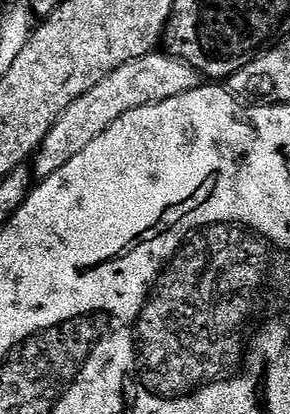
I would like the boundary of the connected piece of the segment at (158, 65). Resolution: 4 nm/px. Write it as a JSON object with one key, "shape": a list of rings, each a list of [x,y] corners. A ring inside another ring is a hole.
{"shape":[[[155,50],[147,56],[132,58],[132,62],[124,62],[124,66],[116,66],[108,78],[96,82],[88,94],[80,94],[60,118],[48,130],[44,142],[38,147],[32,157],[32,172],[38,180],[47,180],[60,166],[64,166],[69,159],[80,154],[92,138],[100,138],[116,118],[128,114],[128,110],[136,110],[140,106],[148,106],[156,102],[164,102],[168,98],[176,98],[188,90],[199,87],[200,77],[198,71],[188,62],[171,56],[162,50]]]}

